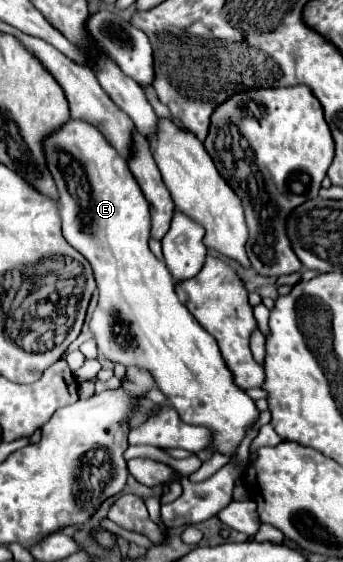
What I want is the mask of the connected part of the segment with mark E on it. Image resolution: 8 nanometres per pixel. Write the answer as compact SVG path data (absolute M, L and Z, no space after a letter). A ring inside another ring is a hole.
M73 119L45 139L45 157L61 197L59 215L63 221L63 235L69 245L73 245L93 265L99 303L91 317L89 329L97 341L99 355L103 355L111 363L121 363L125 367L135 365L149 371L155 387L175 407L181 421L189 425L201 425L211 431L211 449L203 449L197 453L201 461L209 459L213 453L233 457L241 441L247 437L249 429L257 423L259 409L255 401L245 393L245 389L235 383L235 377L227 367L215 337L199 325L199 321L177 297L175 279L165 263L151 253L147 245L151 229L149 205L135 177L129 173L127 161L107 143L99 129L85 121Z

